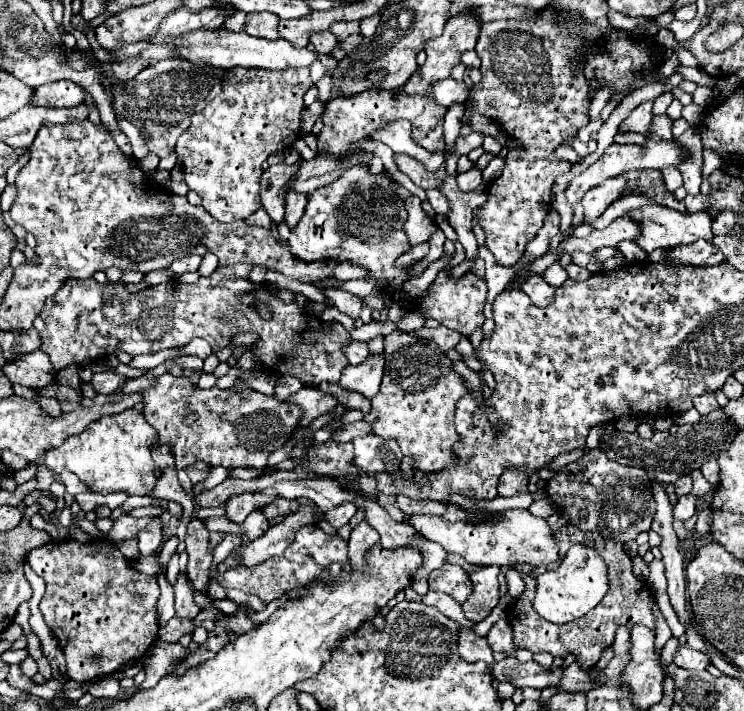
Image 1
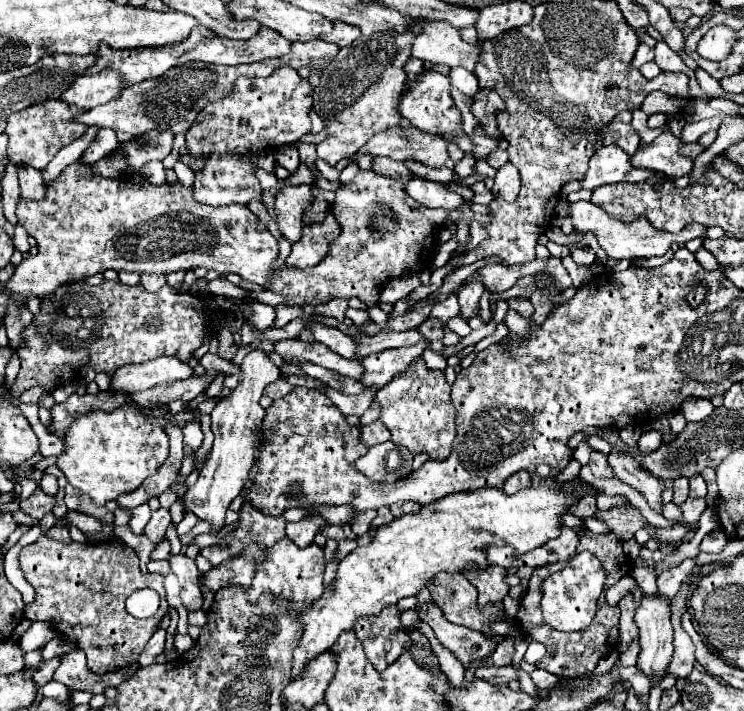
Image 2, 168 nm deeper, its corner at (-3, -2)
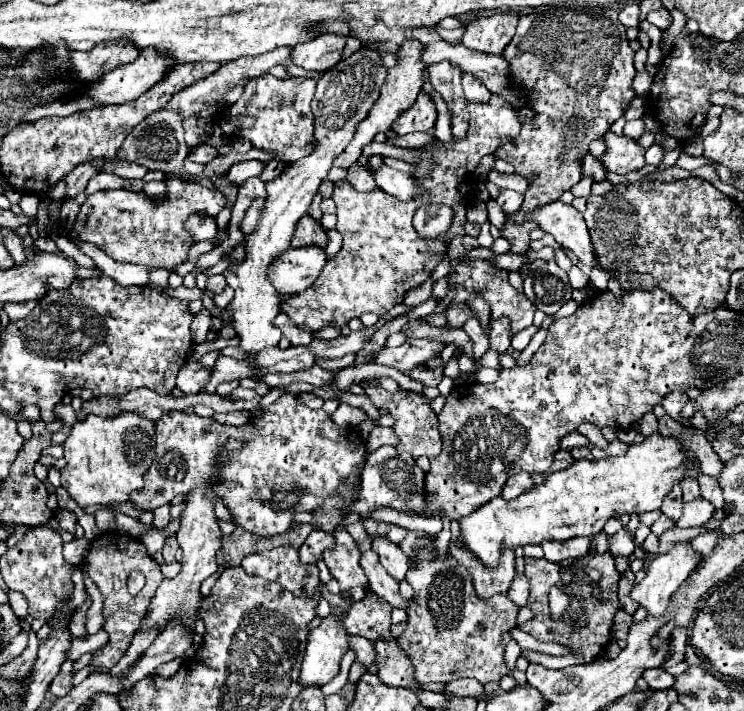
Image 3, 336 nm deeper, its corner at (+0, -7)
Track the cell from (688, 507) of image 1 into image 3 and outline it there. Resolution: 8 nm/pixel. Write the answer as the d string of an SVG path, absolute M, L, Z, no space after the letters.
M695 499L691 503L685 503L683 507L685 509L683 509L681 519L675 523L677 527L683 527L683 529L707 525L709 519L713 517L713 511L715 511L715 507L709 501L705 501L705 499Z

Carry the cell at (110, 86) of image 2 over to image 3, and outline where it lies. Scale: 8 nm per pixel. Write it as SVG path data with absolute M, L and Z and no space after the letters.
M141 51L133 63L105 73L101 83L93 83L83 91L103 105L129 103L159 83L165 71L171 71L171 65L177 65L175 59L159 59L155 51Z

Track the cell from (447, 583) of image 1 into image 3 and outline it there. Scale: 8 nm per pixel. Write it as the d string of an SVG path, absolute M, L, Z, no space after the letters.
M451 555L447 559L437 559L435 563L419 563L411 567L405 579L413 587L415 595L407 609L407 625L397 637L397 643L415 667L415 681L419 681L421 685L429 685L473 677L485 685L491 681L501 681L501 677L509 673L503 659L505 649L501 645L501 637L505 631L517 627L517 613L521 607L515 605L507 593L493 595L491 599L479 599L479 595L475 595L471 573Z

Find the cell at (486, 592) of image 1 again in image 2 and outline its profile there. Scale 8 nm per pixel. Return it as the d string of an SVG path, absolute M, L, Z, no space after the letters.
M488 566L486 570L464 570L466 578L478 588L478 608L484 610L488 604L502 602L504 596L508 594L508 586L504 584L506 568L500 566Z

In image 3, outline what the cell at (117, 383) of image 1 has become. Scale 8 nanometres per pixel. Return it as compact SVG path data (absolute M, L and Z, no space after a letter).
M187 361L176 378L176 387L183 393L199 393L211 379L213 369L203 367L197 361Z

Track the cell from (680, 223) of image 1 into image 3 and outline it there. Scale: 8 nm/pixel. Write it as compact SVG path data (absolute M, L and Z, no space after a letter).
M553 201L543 207L537 207L533 213L525 213L519 209L511 215L505 213L505 217L515 225L533 221L543 233L553 235L555 241L563 249L569 249L583 265L593 267L595 255L593 255L593 245L591 245L591 237L589 237L585 219L571 205Z

